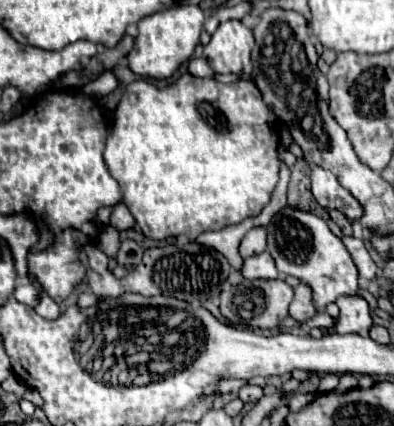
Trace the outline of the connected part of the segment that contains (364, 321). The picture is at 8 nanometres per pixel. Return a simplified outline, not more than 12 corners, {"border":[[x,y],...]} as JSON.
{"border":[[360,294],[338,298],[338,334],[366,336],[372,328],[368,302]]}

